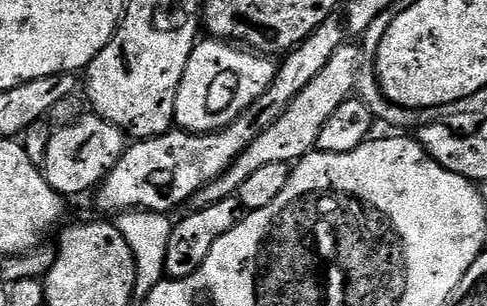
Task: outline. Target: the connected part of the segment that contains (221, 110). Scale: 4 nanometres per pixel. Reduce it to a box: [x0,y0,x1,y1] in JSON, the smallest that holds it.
[173,39,277,133]

